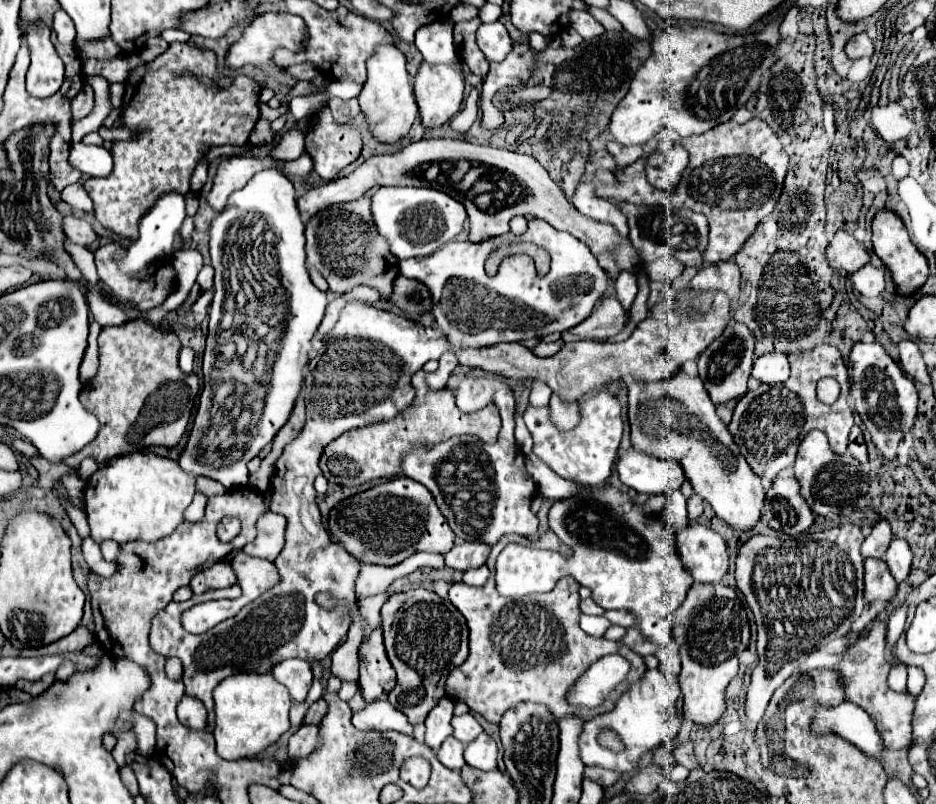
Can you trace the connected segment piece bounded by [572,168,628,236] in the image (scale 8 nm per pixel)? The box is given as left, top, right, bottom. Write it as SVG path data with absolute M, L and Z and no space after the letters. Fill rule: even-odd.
M598 168L594 172L594 176L590 180L580 180L576 186L576 192L572 196L572 204L578 212L600 220L600 222L610 222L612 226L616 226L616 230L622 236L628 236L628 224L626 224L626 216L622 214L622 210L618 208L618 204L612 204L606 198L600 198L594 194L594 188L598 184L616 184L616 176L610 170Z

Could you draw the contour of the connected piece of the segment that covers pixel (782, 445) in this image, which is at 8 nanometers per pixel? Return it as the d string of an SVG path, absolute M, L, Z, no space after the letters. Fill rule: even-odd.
M830 344L816 346L808 352L792 352L788 356L790 376L782 384L760 384L758 390L746 392L734 410L732 422L728 426L734 442L738 444L742 456L750 464L756 476L762 480L774 480L780 470L794 464L798 444L810 430L822 430L828 436L832 452L844 454L848 446L848 434L854 424L852 408L850 408L850 384L848 384L848 368L842 360L838 348ZM824 376L832 376L840 382L840 398L834 404L822 404L816 398L816 382Z

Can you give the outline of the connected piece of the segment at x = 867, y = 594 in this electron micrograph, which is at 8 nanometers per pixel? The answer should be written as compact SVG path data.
M868 558L864 562L866 574L864 574L864 600L868 604L874 604L876 600L882 600L884 604L890 604L896 596L896 580L890 576L888 566L884 560Z

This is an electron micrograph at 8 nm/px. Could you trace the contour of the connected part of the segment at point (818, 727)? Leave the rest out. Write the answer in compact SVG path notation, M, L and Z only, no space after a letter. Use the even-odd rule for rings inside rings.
M842 702L834 707L818 706L812 722L812 732L818 736L834 732L856 744L866 756L874 760L880 758L884 750L874 720L868 716L868 712L850 702Z

